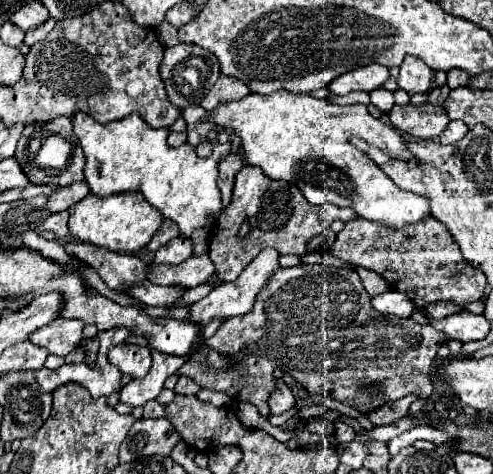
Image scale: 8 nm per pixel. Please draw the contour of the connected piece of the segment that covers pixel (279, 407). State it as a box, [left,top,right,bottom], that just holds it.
[269,378,295,414]

